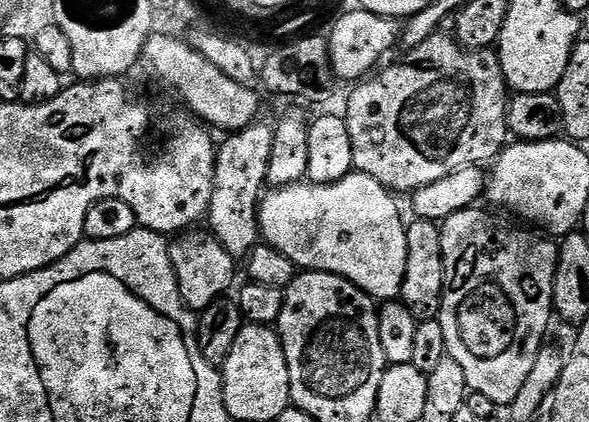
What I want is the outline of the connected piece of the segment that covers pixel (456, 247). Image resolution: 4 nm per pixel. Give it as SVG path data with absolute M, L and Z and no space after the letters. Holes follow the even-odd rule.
M476 206L467 207L440 224L445 279L477 277L475 281L455 279L453 285L445 287L463 287L463 293L453 293L455 299L461 299L461 303L455 307L455 323L463 345L473 355L473 359L469 359L469 365L477 365L483 377L473 379L479 375L473 375L475 371L471 371L471 381L467 381L470 392L483 393L483 397L498 405L510 405L530 376L536 355L546 342L549 322L554 322L555 319L553 282L557 272L559 247L552 238L508 227L495 216L477 210ZM477 293L479 297L473 301L473 295ZM465 301L479 305L475 309L477 317L469 317L471 311L463 307ZM481 361L489 367L483 367Z

